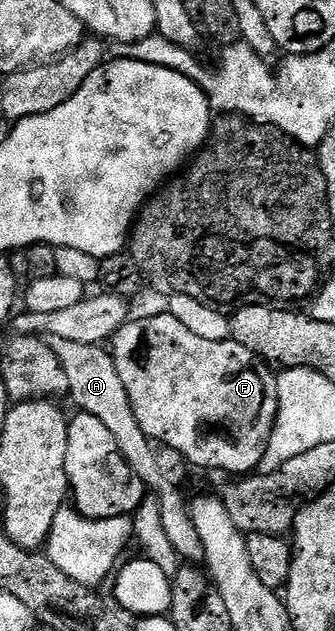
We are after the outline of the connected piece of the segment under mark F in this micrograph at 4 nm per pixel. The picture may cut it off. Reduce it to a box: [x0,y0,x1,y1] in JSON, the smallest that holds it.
[112,312,278,476]

